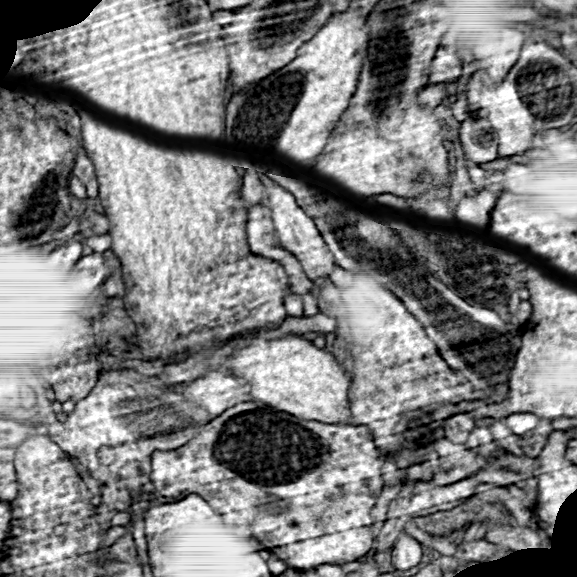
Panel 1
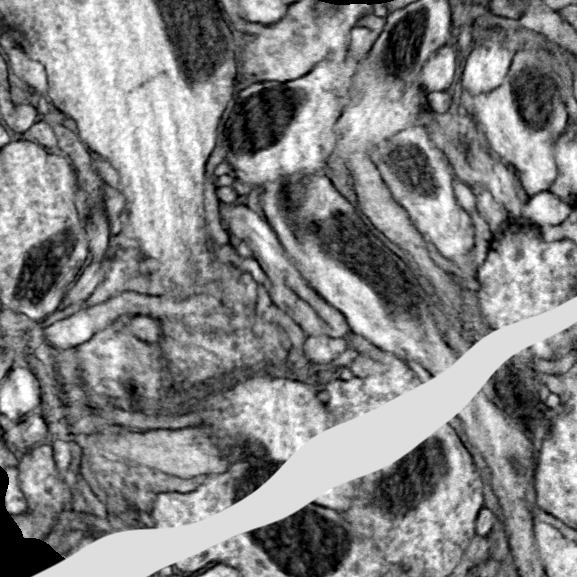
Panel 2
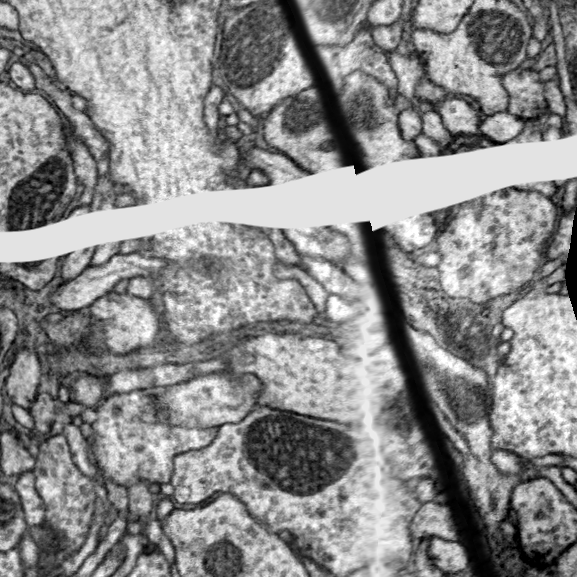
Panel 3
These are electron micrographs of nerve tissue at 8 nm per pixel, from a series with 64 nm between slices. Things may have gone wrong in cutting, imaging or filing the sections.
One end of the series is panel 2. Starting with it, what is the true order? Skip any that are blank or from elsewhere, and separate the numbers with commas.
2, 3, 1

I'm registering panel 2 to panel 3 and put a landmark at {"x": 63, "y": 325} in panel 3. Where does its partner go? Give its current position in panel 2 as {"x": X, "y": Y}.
{"x": 60, "y": 358}

